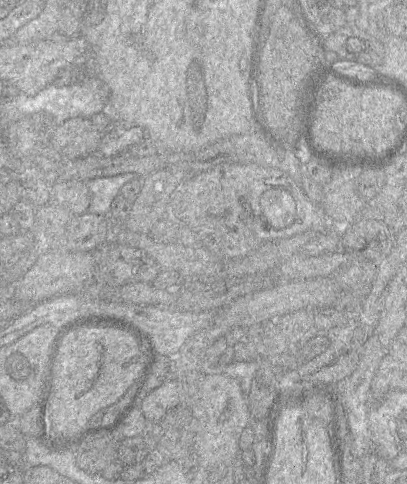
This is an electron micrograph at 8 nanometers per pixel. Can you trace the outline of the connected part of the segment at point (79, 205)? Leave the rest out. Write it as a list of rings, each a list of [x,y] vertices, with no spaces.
[[[84,181],[57,182],[52,186],[50,204],[66,207],[74,215],[88,212],[90,203],[91,193]]]

